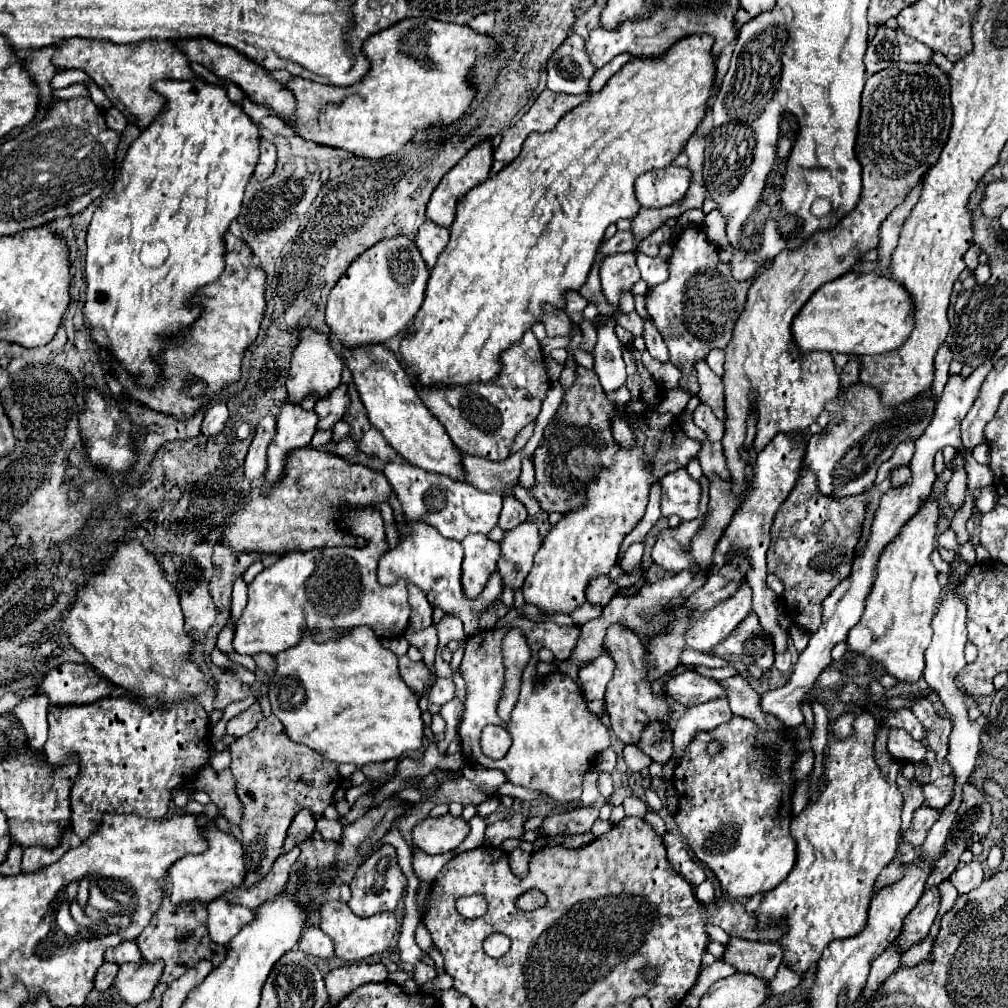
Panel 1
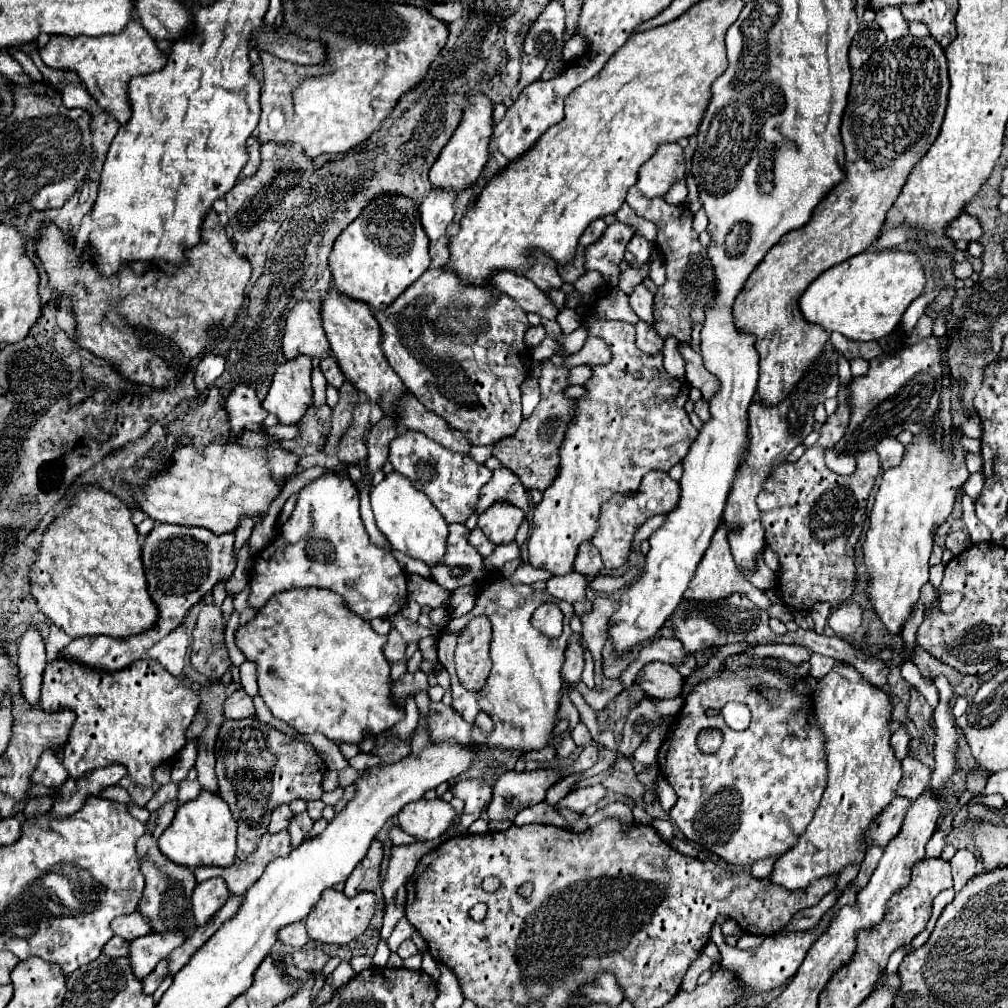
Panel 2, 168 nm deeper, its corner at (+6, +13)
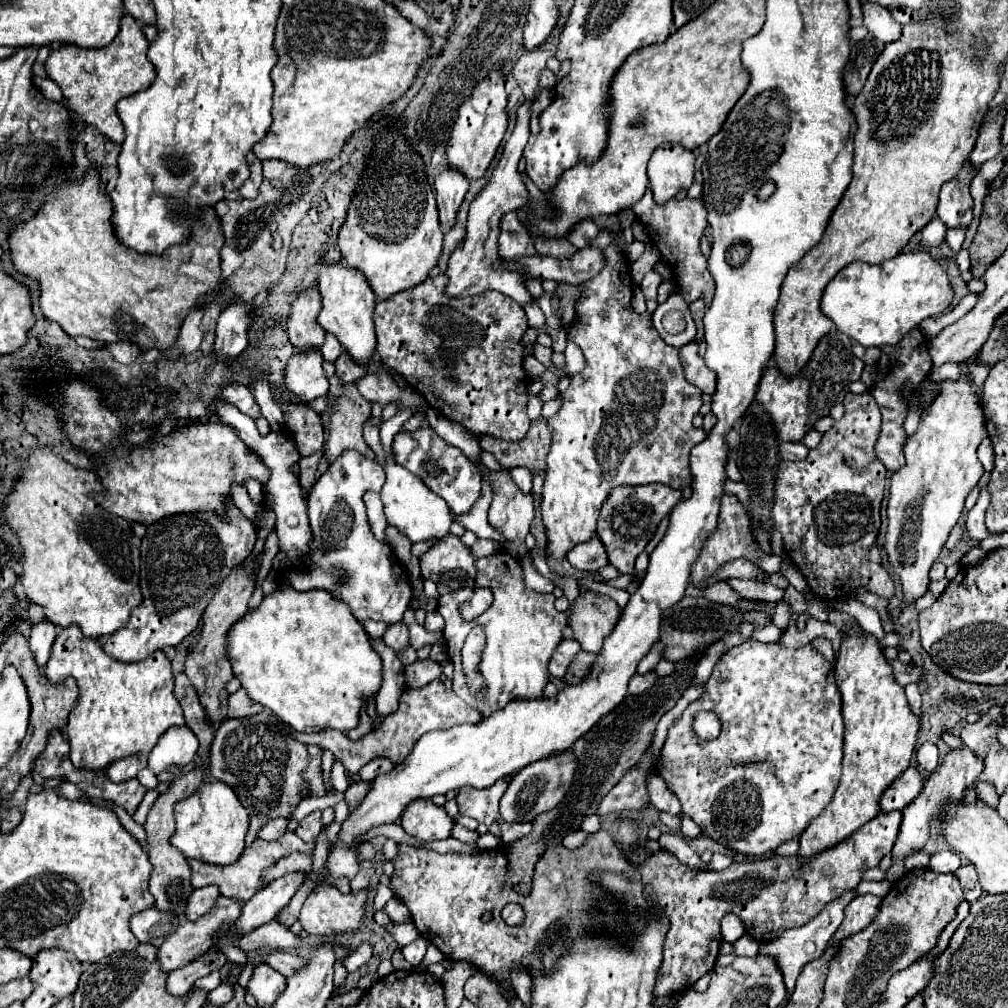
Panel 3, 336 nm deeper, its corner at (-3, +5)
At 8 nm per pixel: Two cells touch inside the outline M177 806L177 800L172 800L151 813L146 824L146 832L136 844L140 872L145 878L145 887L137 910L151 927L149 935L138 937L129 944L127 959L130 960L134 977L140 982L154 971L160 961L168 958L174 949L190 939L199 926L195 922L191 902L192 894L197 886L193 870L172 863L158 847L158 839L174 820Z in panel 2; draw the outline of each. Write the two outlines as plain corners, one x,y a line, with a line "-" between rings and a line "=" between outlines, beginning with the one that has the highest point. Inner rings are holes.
172,800
151,813
146,824
146,832
137,841
137,859
140,863
140,872
145,878
145,887
137,910
150,925
151,932
158,934
169,931
182,932
185,940
188,940
194,935
196,928
199,926
195,922
191,902
197,882
193,870
190,870
189,867
172,863
160,852
158,847
158,839
174,820
177,806
177,800
=
150,932
149,935
138,937
129,944
127,959
136,979
145,979
160,961
185,942
182,932
166,932
163,934

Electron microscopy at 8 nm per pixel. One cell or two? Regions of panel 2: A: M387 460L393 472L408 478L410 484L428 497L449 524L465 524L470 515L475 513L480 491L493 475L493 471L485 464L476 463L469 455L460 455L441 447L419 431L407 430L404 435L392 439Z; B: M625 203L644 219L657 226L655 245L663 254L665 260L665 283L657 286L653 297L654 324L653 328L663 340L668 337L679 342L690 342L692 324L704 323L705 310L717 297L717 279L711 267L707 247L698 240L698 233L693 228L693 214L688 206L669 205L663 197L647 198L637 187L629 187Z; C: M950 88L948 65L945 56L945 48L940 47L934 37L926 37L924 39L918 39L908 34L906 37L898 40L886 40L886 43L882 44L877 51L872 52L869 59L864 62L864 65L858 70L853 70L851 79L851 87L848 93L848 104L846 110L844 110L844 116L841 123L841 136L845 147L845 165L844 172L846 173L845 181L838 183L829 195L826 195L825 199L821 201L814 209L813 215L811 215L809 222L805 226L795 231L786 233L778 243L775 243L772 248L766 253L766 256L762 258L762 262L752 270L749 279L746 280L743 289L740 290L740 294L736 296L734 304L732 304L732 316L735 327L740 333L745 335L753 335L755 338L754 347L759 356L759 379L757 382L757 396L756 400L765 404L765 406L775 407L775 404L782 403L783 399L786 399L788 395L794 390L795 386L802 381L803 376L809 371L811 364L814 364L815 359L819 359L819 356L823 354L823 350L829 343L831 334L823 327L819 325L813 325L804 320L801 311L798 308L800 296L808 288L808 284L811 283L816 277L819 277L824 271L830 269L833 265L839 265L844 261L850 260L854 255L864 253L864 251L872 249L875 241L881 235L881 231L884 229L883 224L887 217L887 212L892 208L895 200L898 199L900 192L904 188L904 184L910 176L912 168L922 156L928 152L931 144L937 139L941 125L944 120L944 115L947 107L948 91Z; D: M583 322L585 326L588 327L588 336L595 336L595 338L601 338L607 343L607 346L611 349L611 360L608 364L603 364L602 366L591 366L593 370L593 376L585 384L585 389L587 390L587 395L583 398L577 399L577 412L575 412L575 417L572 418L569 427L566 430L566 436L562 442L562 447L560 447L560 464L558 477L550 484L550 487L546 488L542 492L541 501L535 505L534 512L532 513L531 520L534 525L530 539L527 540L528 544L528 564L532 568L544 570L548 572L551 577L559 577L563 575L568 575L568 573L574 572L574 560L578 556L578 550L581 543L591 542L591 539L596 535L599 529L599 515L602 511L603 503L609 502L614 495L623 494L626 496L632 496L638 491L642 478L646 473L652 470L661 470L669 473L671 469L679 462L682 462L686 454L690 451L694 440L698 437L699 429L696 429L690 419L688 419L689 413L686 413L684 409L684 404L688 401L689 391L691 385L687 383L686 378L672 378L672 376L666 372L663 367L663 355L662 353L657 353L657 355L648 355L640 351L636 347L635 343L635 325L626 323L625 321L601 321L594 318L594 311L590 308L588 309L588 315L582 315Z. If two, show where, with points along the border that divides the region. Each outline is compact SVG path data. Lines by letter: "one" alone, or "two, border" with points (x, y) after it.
A: one
B: one
C: one
D: one

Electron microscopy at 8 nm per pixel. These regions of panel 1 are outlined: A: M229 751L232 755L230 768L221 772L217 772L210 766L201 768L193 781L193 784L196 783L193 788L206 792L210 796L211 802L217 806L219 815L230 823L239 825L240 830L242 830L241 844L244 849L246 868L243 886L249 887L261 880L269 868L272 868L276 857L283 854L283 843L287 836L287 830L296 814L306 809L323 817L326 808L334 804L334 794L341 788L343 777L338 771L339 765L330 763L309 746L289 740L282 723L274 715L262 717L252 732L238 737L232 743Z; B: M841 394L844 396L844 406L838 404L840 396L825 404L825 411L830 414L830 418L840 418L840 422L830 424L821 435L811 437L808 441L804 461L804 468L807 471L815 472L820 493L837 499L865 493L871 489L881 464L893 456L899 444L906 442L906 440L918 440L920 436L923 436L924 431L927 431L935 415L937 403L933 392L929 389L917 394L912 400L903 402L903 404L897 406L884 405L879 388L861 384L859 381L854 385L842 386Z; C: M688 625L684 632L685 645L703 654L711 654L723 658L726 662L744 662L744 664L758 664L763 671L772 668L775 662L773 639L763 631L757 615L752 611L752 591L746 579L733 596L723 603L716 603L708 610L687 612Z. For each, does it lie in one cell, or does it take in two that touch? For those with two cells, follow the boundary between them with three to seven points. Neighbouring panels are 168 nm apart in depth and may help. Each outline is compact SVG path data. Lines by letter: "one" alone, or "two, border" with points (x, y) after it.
A: two, border (229, 769), (234, 778), (235, 794), (242, 808), (239, 824)
B: one
C: two, border (751, 610), (724, 639), (708, 652)

